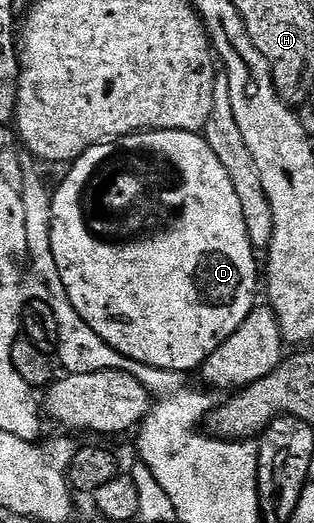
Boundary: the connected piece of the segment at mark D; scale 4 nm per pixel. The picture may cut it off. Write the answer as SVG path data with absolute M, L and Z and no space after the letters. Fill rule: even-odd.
M154 129L145 133L145 187L133 187L127 179L127 161L119 161L119 169L115 165L115 139L104 141L101 145L91 147L82 157L68 166L69 174L61 181L61 186L51 193L53 218L51 219L51 251L55 255L55 267L59 271L61 286L71 299L75 311L119 355L131 359L135 363L143 363L147 367L162 369L168 373L186 375L200 370L207 358L235 331L239 331L247 315L255 307L253 301L259 293L259 261L251 239L247 239L247 223L243 223L243 206L239 203L239 195L235 195L235 187L227 176L223 163L219 163L219 155L211 151L201 133L187 131L163 131ZM147 171L153 173L151 185L147 185Z

